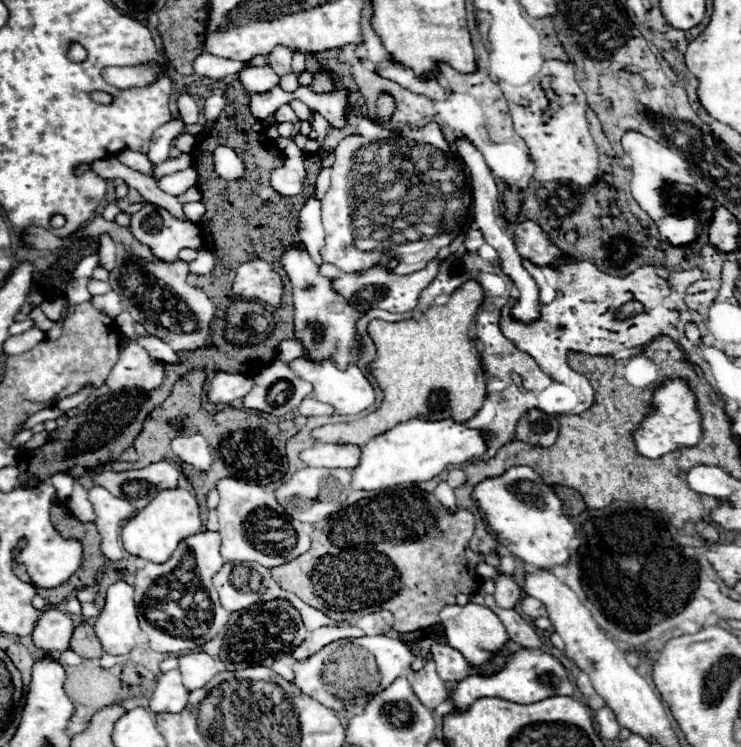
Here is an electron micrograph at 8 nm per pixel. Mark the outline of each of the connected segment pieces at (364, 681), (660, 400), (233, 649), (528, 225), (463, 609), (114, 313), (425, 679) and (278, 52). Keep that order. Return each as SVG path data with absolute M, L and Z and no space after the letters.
M361 636L343 638L327 644L307 660L295 660L293 684L307 696L321 702L325 708L341 712L347 704L363 704L365 698L385 690L395 678L411 670L413 656L409 645L391 636Z
M665 380L653 396L655 414L647 416L635 432L637 452L647 458L659 458L681 446L693 446L701 438L701 414L695 408L695 396L683 380Z
M275 598L263 602L239 616L239 620L227 630L225 644L221 650L221 660L227 664L229 670L239 670L247 666L255 666L269 656L277 654L291 654L303 640L305 640L305 624L297 608L289 604L285 598Z
M525 220L515 230L515 246L517 252L543 266L543 264L555 264L555 260L561 258L561 252L553 246L553 242L547 238L547 234L531 220Z
M473 602L465 604L465 606L459 606L459 604L445 606L441 610L441 620L445 626L447 644L457 648L469 660L469 664L475 664L475 666L485 664L491 658L491 654L501 650L503 644L507 642L507 632L503 628L501 620L487 606L473 604Z
M113 290L107 292L107 294L103 294L103 296L93 296L91 302L93 302L93 306L95 306L97 310L105 312L109 318L117 318L117 316L125 310L125 306L121 304L119 296L117 296Z
M427 660L419 672L411 672L407 676L407 680L411 682L411 688L417 694L417 698L429 710L433 710L435 706L439 706L443 700L449 698L449 690L445 686L445 682L437 676L433 660Z
M275 48L269 54L269 66L275 70L277 76L291 74L291 58L293 58L293 54L287 48Z

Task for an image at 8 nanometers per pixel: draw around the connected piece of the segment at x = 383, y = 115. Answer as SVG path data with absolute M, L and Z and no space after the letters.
M381 92L377 96L377 118L379 120L391 120L395 108L397 108L397 102L389 92Z

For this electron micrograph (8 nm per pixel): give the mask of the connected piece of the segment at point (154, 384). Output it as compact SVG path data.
M121 336L119 362L111 368L107 378L107 386L112 393L130 388L143 392L157 390L165 376L165 362L153 358L143 346L139 346L133 338Z

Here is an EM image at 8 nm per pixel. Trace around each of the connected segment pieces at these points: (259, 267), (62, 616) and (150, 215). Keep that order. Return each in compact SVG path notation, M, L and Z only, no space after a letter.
M251 260L237 268L233 292L245 300L259 300L277 306L283 294L283 284L269 262Z
M57 608L43 610L35 630L33 642L45 652L63 652L69 648L69 640L75 630L75 620Z
M147 204L131 216L131 234L163 262L175 262L179 250L201 248L199 228L193 222L181 222L167 210Z

